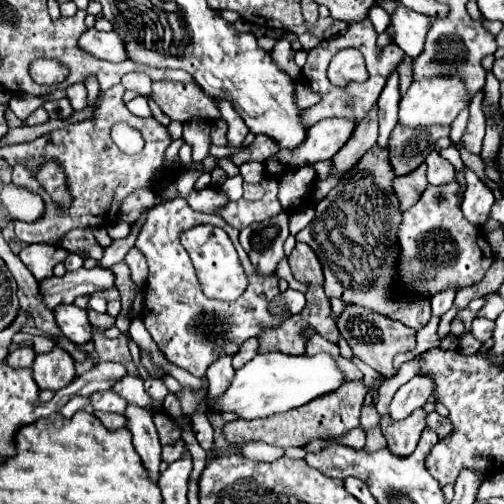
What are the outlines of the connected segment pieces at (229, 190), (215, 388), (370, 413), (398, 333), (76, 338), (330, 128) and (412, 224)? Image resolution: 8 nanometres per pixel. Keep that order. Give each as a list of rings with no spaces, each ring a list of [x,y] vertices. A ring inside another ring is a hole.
[[[241,175],[228,177],[221,186],[221,189],[227,194],[230,200],[238,201],[243,195],[243,179]]]
[[[222,355],[218,357],[206,371],[206,377],[210,381],[210,395],[216,397],[224,391],[224,387],[232,381],[234,377],[234,367],[232,367],[232,359],[234,355]]]
[[[364,403],[364,405],[362,405],[362,419],[360,419],[360,427],[362,427],[364,431],[368,431],[368,429],[376,427],[378,421],[380,421],[380,415],[378,415],[376,407]]]
[[[358,305],[348,307],[338,319],[338,329],[340,329],[342,337],[348,341],[352,353],[358,359],[362,359],[366,365],[370,365],[372,369],[382,373],[386,379],[394,377],[394,371],[396,371],[394,357],[398,353],[408,353],[408,351],[416,349],[416,331],[414,329],[410,329],[398,321],[392,321],[390,317],[382,317],[380,313],[370,311],[366,307],[358,307]]]
[[[58,305],[54,309],[54,319],[62,331],[64,337],[68,337],[72,343],[88,343],[92,339],[90,321],[86,311],[82,311],[76,305]]]
[[[324,119],[306,131],[304,141],[296,149],[280,149],[274,157],[266,159],[264,169],[268,177],[280,177],[284,171],[318,161],[332,159],[352,135],[356,123],[346,119]]]
[[[458,181],[442,187],[428,185],[416,205],[402,213],[396,235],[400,249],[396,261],[396,301],[410,305],[418,297],[434,297],[440,289],[448,289],[448,285],[456,285],[456,289],[470,287],[478,283],[494,263],[492,247],[482,229],[464,217],[458,191]],[[440,195],[444,201],[436,201]]]

